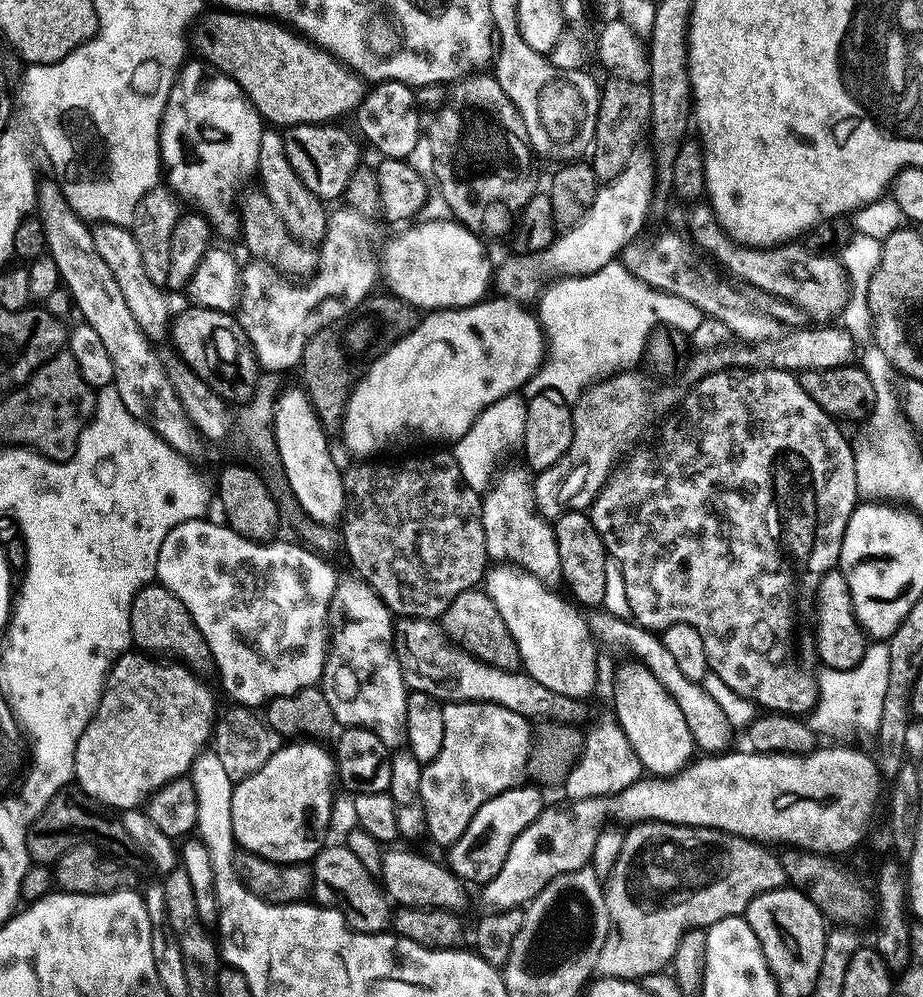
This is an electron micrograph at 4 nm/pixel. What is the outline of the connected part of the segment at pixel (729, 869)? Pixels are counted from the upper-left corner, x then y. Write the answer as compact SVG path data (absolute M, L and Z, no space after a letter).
M632 827L623 833L624 841L622 842L621 854L614 863L614 868L610 876L606 880L604 897L606 898L606 910L610 918L610 930L606 942L602 946L602 954L598 954L598 962L596 963L596 972L601 977L609 976L610 978L618 978L619 980L635 980L643 981L645 978L656 973L663 973L665 969L671 965L674 958L674 950L678 950L678 942L682 942L682 938L692 928L702 928L707 930L712 924L720 919L730 918L731 916L744 916L747 913L750 902L758 894L769 892L775 888L785 887L786 877L783 870L783 862L779 855L772 852L771 847L763 844L757 844L755 840L747 840L741 836L735 836L729 832L719 832L716 828L689 828L684 831L684 840L680 838L662 838L662 844L648 844L648 848L644 852L640 852L640 856L636 856L636 844L640 844L640 836L642 832L636 832Z

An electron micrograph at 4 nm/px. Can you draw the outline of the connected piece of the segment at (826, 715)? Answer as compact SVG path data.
M872 642L865 647L864 657L858 666L850 670L824 668L818 676L818 699L810 716L811 727L817 733L844 732L847 728L876 730L882 722L882 702L885 701L886 682L889 681L889 663L887 643Z

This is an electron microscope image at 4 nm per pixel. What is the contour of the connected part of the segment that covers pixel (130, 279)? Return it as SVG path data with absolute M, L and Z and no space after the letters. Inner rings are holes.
M96 222L91 225L94 238L94 250L106 262L110 274L114 274L114 282L118 282L118 290L122 290L122 298L134 314L134 322L138 322L145 336L154 342L167 337L170 332L170 312L168 316L168 300L164 297L165 289L159 284L150 282L146 275L146 266L142 266L142 253L138 251L138 242L131 230L118 226Z

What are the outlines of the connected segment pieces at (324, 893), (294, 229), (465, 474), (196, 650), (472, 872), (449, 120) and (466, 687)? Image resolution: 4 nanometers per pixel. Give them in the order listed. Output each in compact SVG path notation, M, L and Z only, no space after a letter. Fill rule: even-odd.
M343 843L321 848L316 859L311 861L314 896L325 908L336 908L344 916L344 921L356 932L383 933L392 923L393 905L381 881L367 872L366 867Z
M265 130L262 134L262 146L257 148L259 187L274 202L274 210L278 210L278 218L286 222L286 230L290 230L293 241L304 244L319 245L327 232L329 209L325 201L320 200L313 192L306 190L306 182L294 174L294 166L290 166L290 158L286 158L286 146L283 135L276 130Z
M513 394L498 398L466 430L461 440L455 441L454 455L458 462L458 470L462 470L462 478L472 487L475 492L487 493L494 484L500 460L504 460L512 451L519 449L524 443L526 434L526 400L523 395Z
M159 582L150 583L142 590L138 590L130 606L130 634L133 645L139 651L171 658L189 668L191 672L211 673L216 667L214 658L210 654L210 646L206 646L206 638L202 638L202 630L198 630L190 610L186 610L180 599Z
M521 786L506 790L500 796L495 796L493 800L485 802L480 809L470 818L470 826L446 852L446 864L451 868L461 880L484 886L492 880L501 870L506 856L510 853L510 846L513 846L514 840L536 818L546 807L546 801L539 787Z
M473 74L464 77L462 80L455 81L454 87L451 89L450 95L447 97L446 103L435 113L436 116L432 120L432 125L427 125L426 138L430 142L430 147L434 149L434 184L438 187L438 194L442 198L446 198L446 206L450 206L452 216L464 227L475 232L481 238L489 238L488 236L504 236L507 237L513 231L514 225L519 217L520 211L526 206L526 202L530 202L530 198L534 198L538 191L536 185L536 172L532 169L532 160L534 161L534 153L524 135L524 123L518 114L518 110L514 106L514 102L510 102L510 98L506 94L506 90L502 90L502 86L496 81L495 75L492 74Z
M403 617L393 627L393 639L405 685L411 691L430 694L436 700L447 703L482 701L498 704L529 720L547 714L550 717L547 719L555 723L582 726L590 716L585 699L554 694L523 670L504 671L477 659L459 645L453 644L435 621Z

